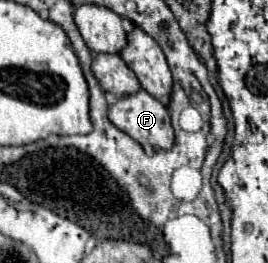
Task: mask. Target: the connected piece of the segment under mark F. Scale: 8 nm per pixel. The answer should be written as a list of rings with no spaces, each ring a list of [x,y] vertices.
[[[139,90],[137,94],[131,94],[131,96],[123,96],[115,104],[111,104],[109,106],[109,120],[119,130],[129,134],[135,142],[139,142],[141,146],[149,144],[153,148],[169,150],[175,144],[175,132],[173,132],[173,126],[171,126],[169,110],[157,98],[147,94],[145,90]]]

